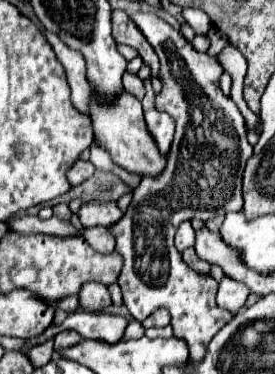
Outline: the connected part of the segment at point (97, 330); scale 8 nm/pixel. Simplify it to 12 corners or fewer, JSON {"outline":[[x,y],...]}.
{"outline":[[70,313],[62,325],[48,327],[22,351],[64,329],[86,339],[118,343],[126,319],[110,313]]}

